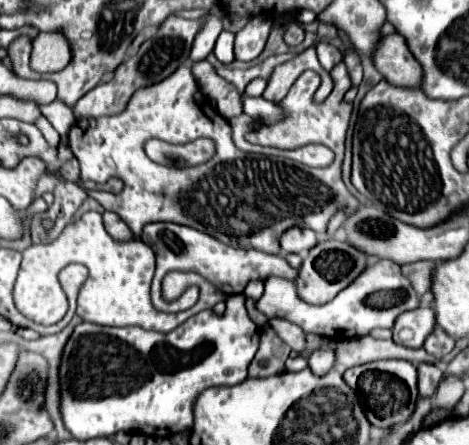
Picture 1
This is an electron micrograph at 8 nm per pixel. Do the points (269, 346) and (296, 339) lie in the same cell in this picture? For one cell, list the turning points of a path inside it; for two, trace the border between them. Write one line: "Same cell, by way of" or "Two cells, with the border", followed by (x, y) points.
Two cells, with the border (269, 325), (278, 333), (278, 336), (280, 336), (280, 338), (291, 348), (291, 351)

